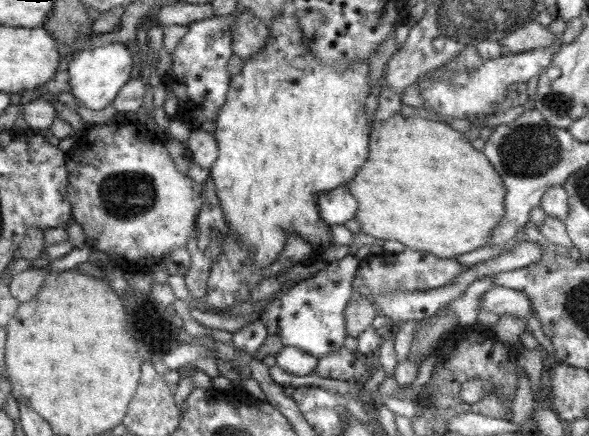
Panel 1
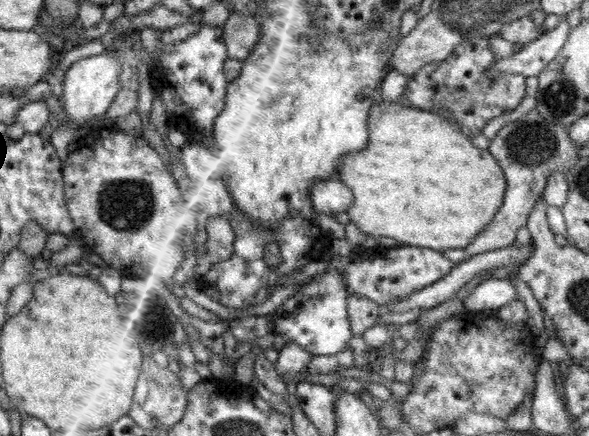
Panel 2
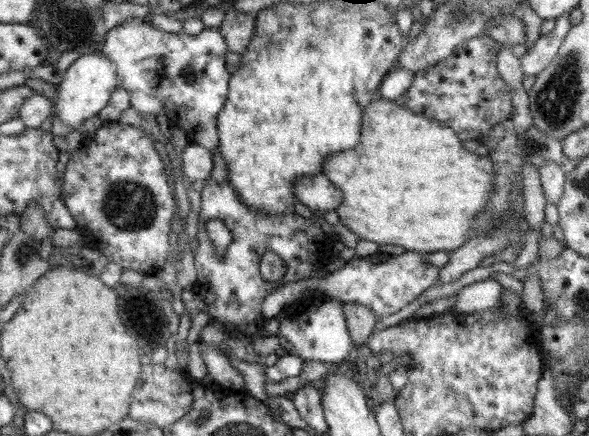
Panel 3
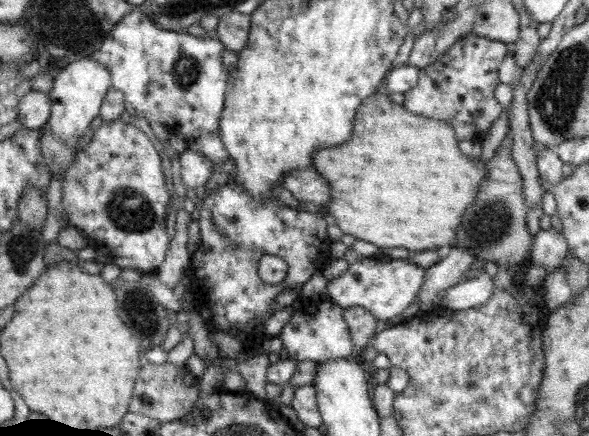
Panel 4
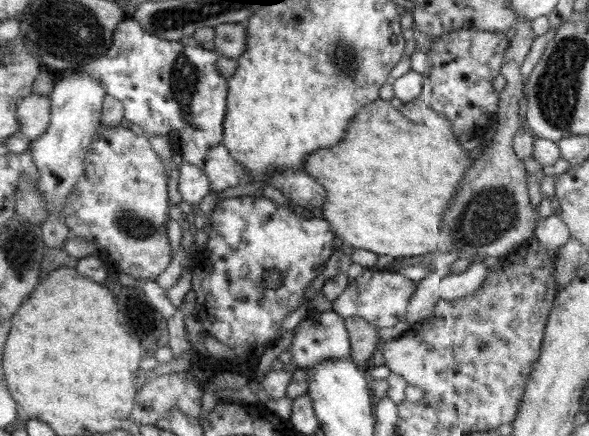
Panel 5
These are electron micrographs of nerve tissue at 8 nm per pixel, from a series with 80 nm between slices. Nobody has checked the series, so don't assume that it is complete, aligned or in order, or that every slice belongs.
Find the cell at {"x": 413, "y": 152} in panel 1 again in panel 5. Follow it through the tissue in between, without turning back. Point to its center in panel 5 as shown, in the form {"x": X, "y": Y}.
{"x": 393, "y": 185}

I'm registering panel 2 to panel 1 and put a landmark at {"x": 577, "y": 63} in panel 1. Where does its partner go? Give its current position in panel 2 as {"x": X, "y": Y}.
{"x": 579, "y": 58}

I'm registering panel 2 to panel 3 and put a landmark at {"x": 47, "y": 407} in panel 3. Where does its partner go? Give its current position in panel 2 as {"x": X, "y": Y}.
{"x": 45, "y": 412}

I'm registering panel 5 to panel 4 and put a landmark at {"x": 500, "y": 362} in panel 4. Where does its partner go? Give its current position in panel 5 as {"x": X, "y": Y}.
{"x": 499, "y": 353}

